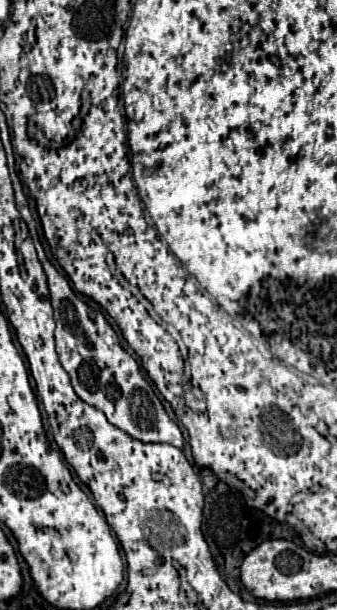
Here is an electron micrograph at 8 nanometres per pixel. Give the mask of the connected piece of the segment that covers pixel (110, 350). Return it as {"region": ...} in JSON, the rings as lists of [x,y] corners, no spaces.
{"region":[[[41,258],[41,264],[49,280],[51,304],[55,310],[55,342],[59,362],[71,376],[71,384],[77,396],[93,408],[101,410],[107,416],[109,424],[117,426],[131,438],[183,448],[183,434],[179,426],[167,416],[161,400],[155,396],[151,384],[141,374],[135,358],[121,348],[119,338],[105,316],[91,310],[83,300],[79,300],[69,282],[55,270],[55,266],[47,258]]]}

